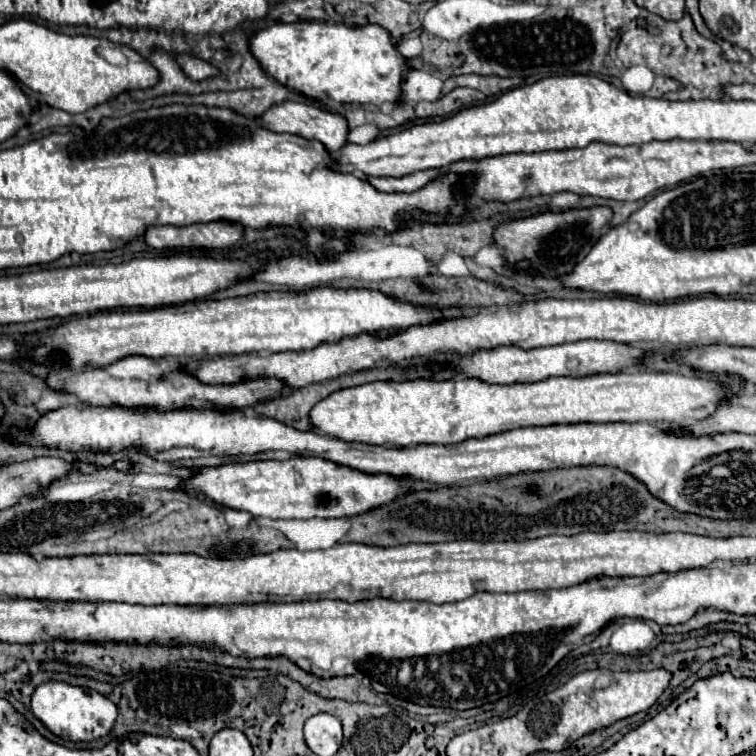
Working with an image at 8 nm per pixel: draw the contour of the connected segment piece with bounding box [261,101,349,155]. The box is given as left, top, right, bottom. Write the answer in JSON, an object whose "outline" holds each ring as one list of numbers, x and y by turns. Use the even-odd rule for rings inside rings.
{"outline":[[283,101,279,105,269,107,263,115,261,115,261,125,267,127,269,131,275,133,293,133,305,139,315,139,319,143,323,143,323,147,333,155,337,153,345,143,347,143,347,121,337,115,337,113,329,113,329,111,321,111,313,105,305,105,305,103,295,103,295,101]]}

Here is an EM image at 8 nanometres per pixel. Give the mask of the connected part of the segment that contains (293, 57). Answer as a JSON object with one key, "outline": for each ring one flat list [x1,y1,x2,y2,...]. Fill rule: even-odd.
{"outline":[[333,21,276,22,251,37,251,51,265,73,269,73,273,79,319,101,329,97,337,103,361,103,375,107,387,101,395,103,397,97,401,97,401,83,405,79,405,73,411,69,407,59,391,41,389,31,379,25,348,26]]}

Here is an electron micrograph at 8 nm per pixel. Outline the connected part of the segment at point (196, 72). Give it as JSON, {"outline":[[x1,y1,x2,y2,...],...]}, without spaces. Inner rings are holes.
{"outline":[[179,55,177,61,183,67,183,71,195,81,217,75,217,69,213,65,209,65,209,63,205,63,205,61,201,61,201,59,195,59,195,57,189,57,189,55]]}

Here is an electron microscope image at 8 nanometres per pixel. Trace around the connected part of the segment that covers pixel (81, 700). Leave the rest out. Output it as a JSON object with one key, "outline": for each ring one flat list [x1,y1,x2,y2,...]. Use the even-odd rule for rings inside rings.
{"outline":[[59,681,43,683,35,689,31,699,31,711,33,715,57,737,65,741,95,741,113,729,113,723,117,719,117,707,103,697,97,691,85,693,81,687,73,687]]}

